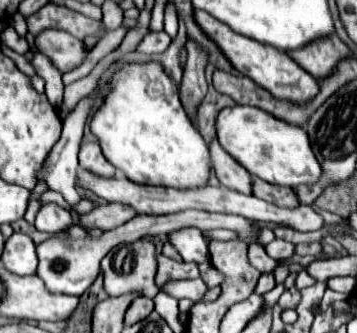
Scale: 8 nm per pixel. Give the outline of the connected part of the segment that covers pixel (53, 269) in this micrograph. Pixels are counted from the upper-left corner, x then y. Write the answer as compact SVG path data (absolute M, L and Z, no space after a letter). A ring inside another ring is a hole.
M184 210L178 214L166 214L166 216L134 216L132 220L128 220L124 226L118 226L114 230L102 232L100 236L84 236L84 238L72 238L68 234L58 234L52 236L48 240L44 240L42 244L38 244L38 272L36 276L40 276L46 284L46 288L50 292L62 292L62 294L70 294L70 296L82 296L92 282L96 280L96 276L100 274L100 260L110 252L110 248L114 248L116 244L122 242L136 242L144 236L160 236L160 234L170 234L174 230L182 230L186 226L196 226L200 230L210 230L210 228L226 228L238 234L238 240L250 244L256 244L256 236L260 234L262 226L258 226L256 222L248 220L248 218L240 218L234 214L208 214L208 212L200 212L200 210Z

